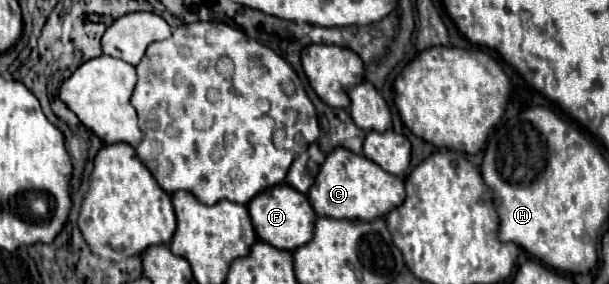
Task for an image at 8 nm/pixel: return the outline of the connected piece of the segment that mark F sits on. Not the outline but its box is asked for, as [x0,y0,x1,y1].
[247,183,317,251]

